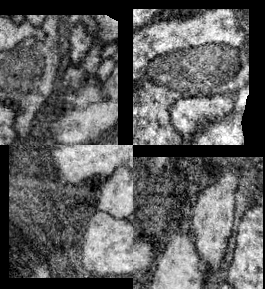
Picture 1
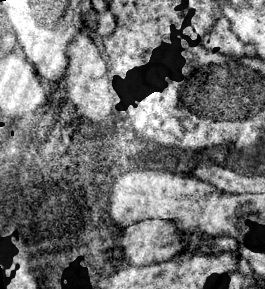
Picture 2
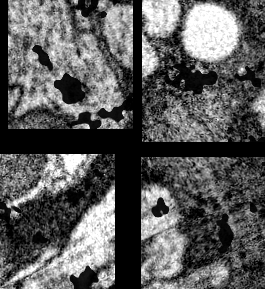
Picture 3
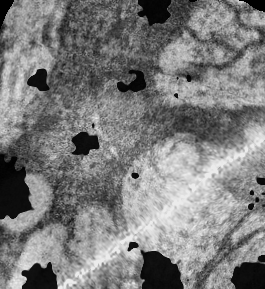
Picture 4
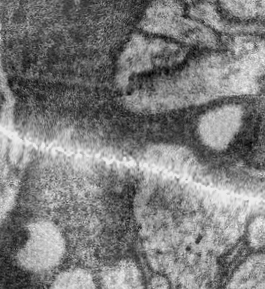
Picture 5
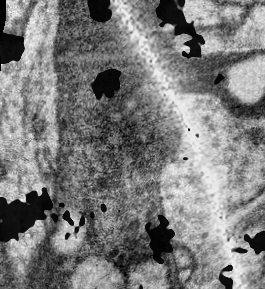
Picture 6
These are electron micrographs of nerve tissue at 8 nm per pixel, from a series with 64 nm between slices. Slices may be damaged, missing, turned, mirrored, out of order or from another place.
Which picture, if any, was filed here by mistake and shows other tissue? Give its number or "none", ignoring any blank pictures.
none

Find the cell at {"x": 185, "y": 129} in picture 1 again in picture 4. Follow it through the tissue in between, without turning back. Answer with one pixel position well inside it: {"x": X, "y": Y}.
{"x": 255, "y": 221}

